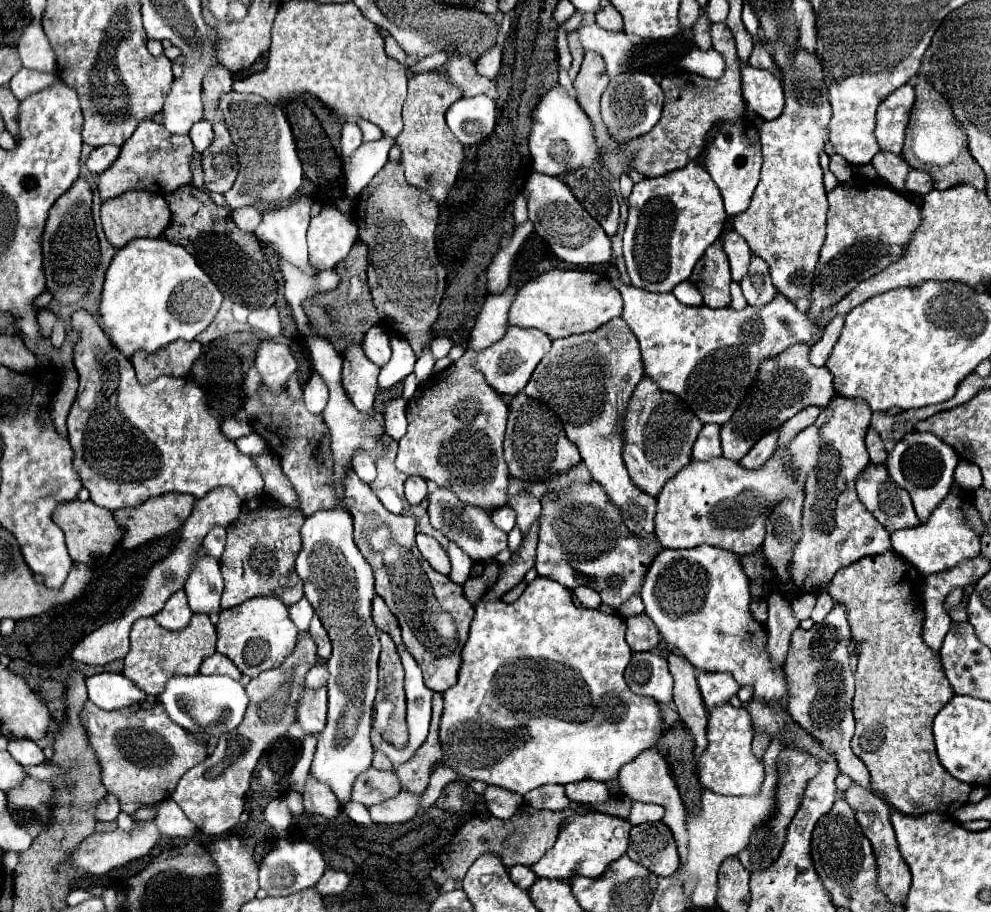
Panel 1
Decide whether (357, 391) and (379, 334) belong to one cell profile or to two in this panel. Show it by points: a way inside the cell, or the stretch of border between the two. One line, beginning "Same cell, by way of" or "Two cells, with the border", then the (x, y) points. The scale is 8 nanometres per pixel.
Two cells, with the border (361, 345), (364, 354), (366, 354), (366, 356), (379, 367)

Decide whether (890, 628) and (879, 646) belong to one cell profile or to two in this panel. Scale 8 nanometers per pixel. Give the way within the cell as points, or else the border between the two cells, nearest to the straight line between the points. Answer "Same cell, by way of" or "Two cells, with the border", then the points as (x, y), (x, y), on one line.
Same cell, by way of (885, 636)

